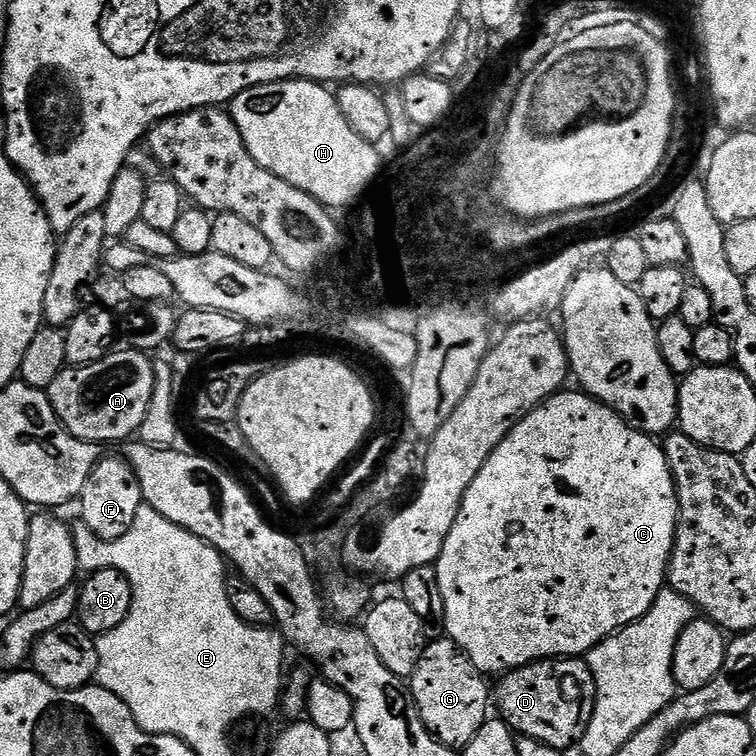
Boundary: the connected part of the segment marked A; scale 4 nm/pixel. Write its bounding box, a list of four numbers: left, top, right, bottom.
[46,346,156,446]

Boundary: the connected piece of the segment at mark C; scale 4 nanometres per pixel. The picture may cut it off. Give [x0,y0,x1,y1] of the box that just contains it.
[435,390,680,674]

